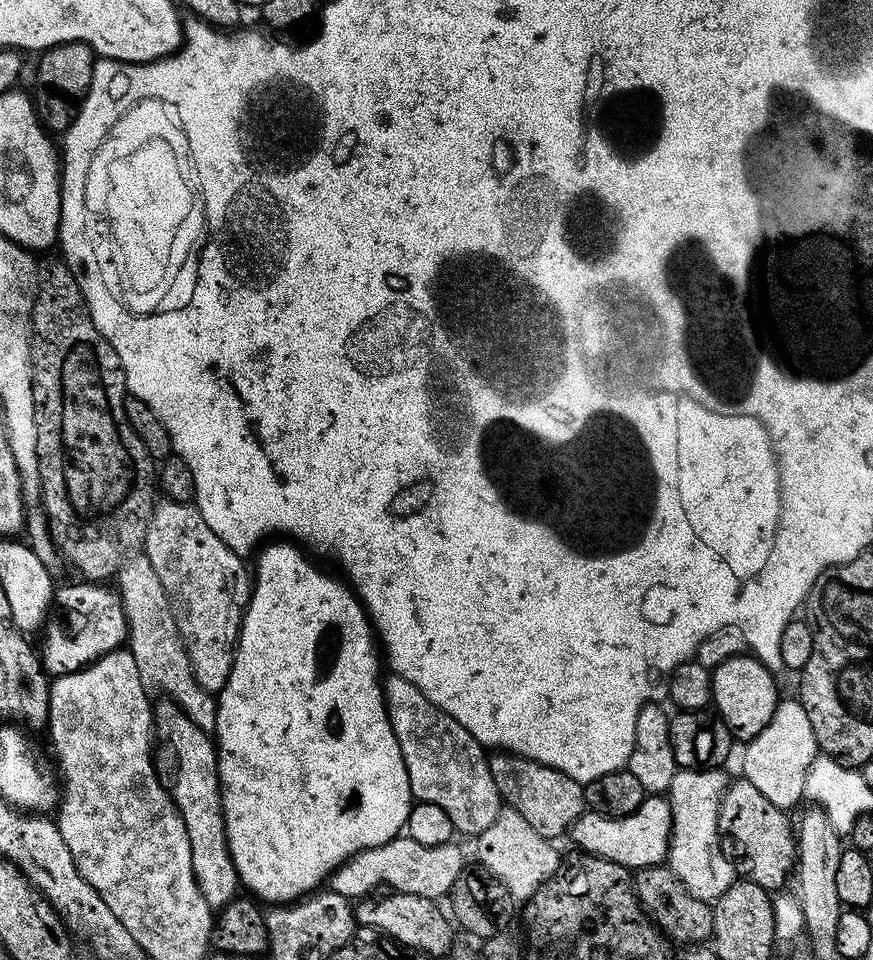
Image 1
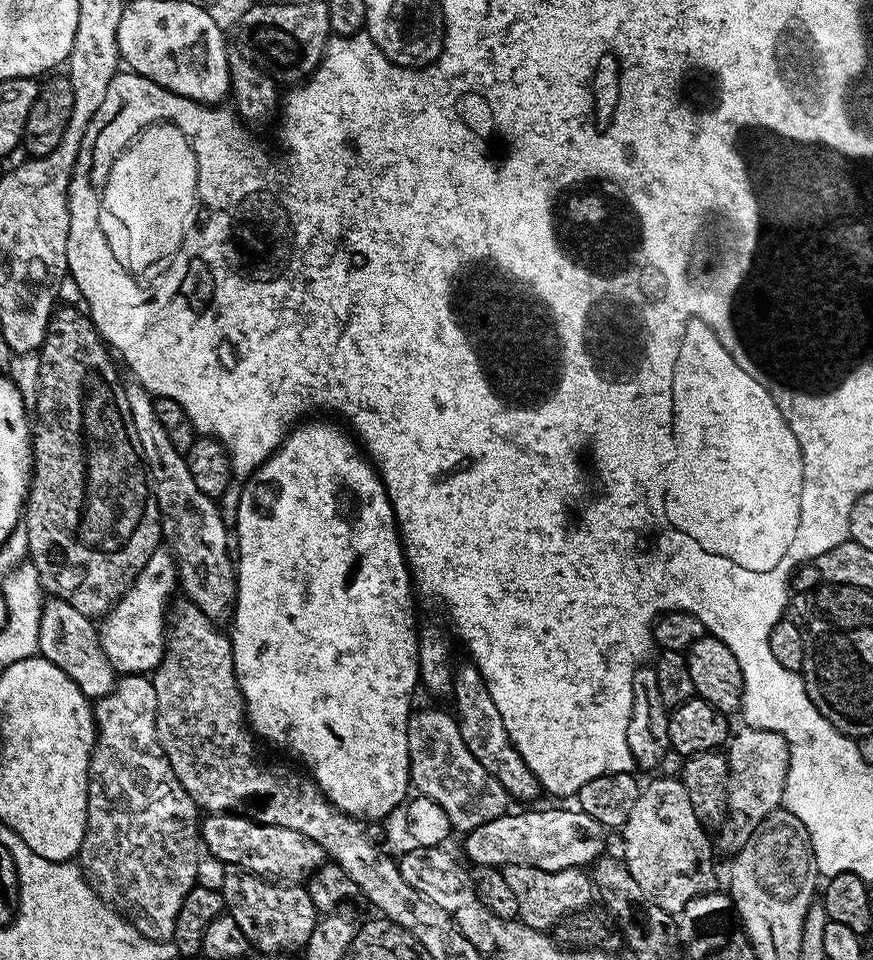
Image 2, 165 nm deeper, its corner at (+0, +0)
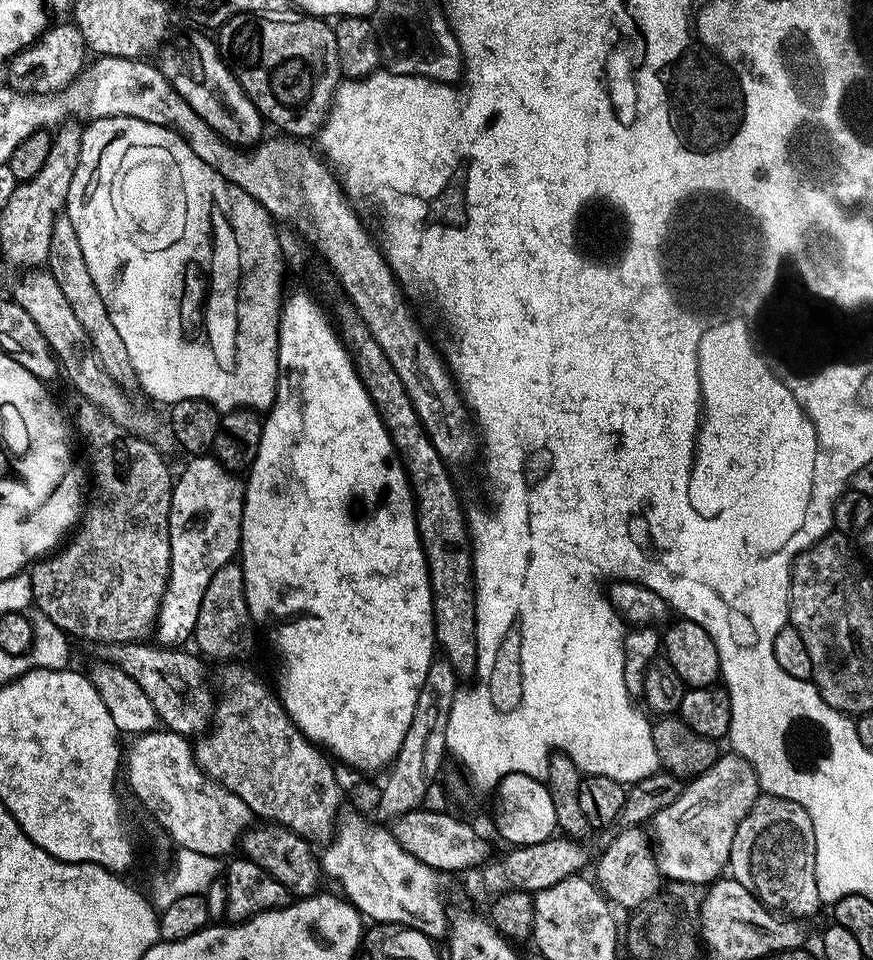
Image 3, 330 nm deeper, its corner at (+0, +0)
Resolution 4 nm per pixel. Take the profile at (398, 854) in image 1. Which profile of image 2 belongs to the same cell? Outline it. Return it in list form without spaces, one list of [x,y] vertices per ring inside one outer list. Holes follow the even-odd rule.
[[[208,814],[202,820],[202,844],[207,855],[215,856],[225,866],[243,868],[273,882],[299,885],[320,871],[326,863],[326,853],[314,838],[286,830],[282,826],[259,824],[246,816]]]

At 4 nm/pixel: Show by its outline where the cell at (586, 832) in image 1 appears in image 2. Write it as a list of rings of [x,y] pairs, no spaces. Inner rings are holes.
[[[548,808],[545,812],[515,812],[509,811],[503,816],[494,818],[494,822],[486,822],[463,837],[464,852],[473,860],[473,865],[482,868],[503,869],[505,866],[526,866],[547,872],[557,872],[567,868],[584,868],[592,866],[596,860],[605,855],[604,836],[606,829],[590,814],[572,808]]]

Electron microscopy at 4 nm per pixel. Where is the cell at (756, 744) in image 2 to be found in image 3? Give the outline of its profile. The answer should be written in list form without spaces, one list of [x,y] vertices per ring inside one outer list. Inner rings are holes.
[[[735,754],[717,755],[710,767],[700,776],[693,776],[681,787],[678,798],[666,806],[650,821],[650,832],[656,840],[654,855],[661,877],[665,881],[693,886],[707,886],[729,867],[730,850],[734,846],[734,834],[742,818],[754,806],[762,794],[760,779],[746,762]]]

